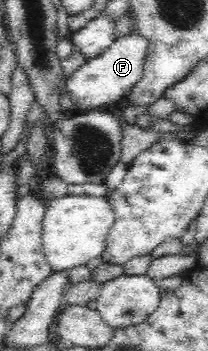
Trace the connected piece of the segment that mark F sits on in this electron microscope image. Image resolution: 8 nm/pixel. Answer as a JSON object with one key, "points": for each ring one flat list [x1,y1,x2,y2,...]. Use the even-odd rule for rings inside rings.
{"points":[[135,30,130,34,120,36,108,50,100,56,94,57,88,64,84,64,71,77,71,80,66,82,68,92,76,99,76,107,93,110,111,108,112,104,116,103,144,78,151,48,152,44,147,35,140,30]]}

